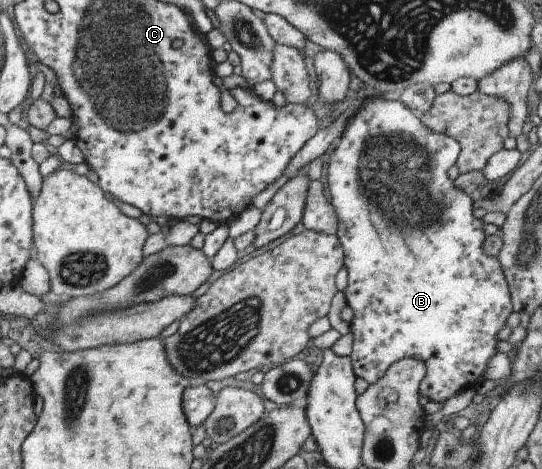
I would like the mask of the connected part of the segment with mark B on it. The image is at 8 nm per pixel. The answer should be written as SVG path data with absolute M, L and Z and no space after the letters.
M360 88L356 92L358 97L366 100L360 110L348 120L344 126L344 132L340 138L330 147L328 154L328 166L326 166L326 188L330 194L330 204L334 208L334 215L338 220L336 228L336 238L340 242L343 253L343 268L346 270L347 282L344 288L344 298L346 305L353 312L349 323L350 335L352 336L351 352L349 355L352 374L355 378L362 378L370 384L377 382L388 366L400 358L418 358L424 362L424 378L420 380L418 394L424 396L430 402L444 404L449 398L465 391L467 388L476 388L476 385L484 380L484 372L489 359L498 353L496 343L498 331L502 326L506 326L508 314L512 314L512 304L510 301L509 287L502 275L502 268L496 260L496 256L487 256L483 252L483 241L485 238L482 218L474 218L472 215L472 204L474 202L469 194L464 193L459 188L453 186L456 158L459 156L459 145L443 133L428 130L422 120L413 111L410 111L400 100L390 100L382 97L376 90L374 94L366 96L366 90Z

